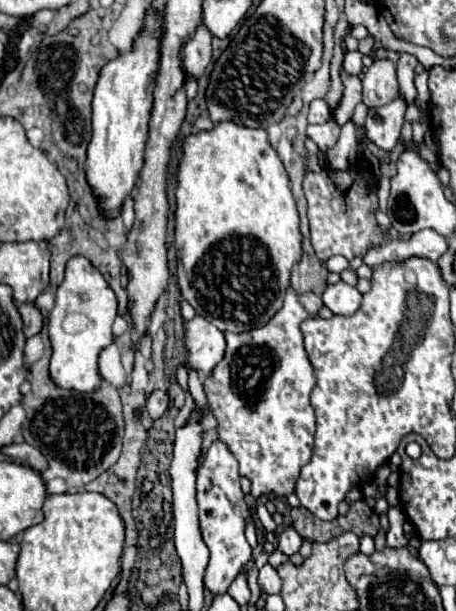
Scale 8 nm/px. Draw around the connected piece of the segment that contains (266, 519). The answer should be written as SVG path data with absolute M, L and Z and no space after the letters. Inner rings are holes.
M258 505L256 507L256 515L257 515L259 521L261 522L264 530L266 530L266 532L275 533L277 525L274 522L274 520L272 519L272 516L268 512L265 505Z

